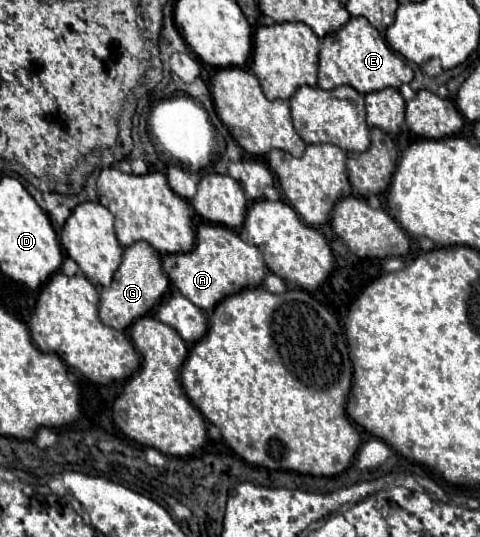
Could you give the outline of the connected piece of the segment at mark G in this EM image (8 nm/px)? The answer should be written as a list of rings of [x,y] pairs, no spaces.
[[[136,242],[124,250],[122,264],[114,274],[114,280],[110,286],[102,288],[100,292],[100,306],[98,314],[102,324],[112,326],[116,330],[126,330],[132,326],[134,320],[148,316],[154,306],[160,302],[164,292],[168,290],[168,276],[162,270],[160,254],[148,244],[148,242]]]

